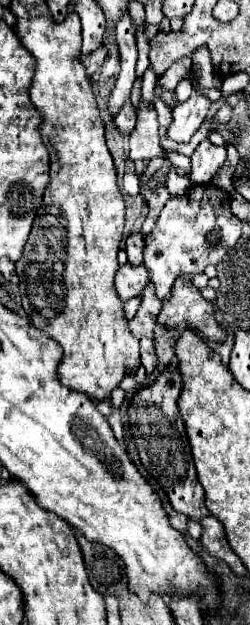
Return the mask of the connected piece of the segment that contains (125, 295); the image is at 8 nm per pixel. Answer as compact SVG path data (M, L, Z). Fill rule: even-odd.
M121 265L115 275L115 289L119 293L119 299L125 303L131 297L135 297L145 285L149 283L147 279L147 269L145 265L133 267L133 265Z

